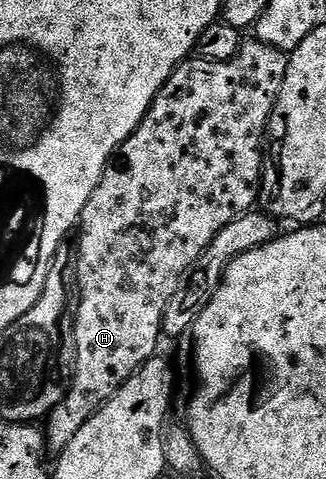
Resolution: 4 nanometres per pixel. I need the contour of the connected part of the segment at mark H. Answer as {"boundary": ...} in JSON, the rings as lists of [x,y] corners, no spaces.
{"boundary":[[[257,39],[243,40],[242,46],[236,51],[236,55],[232,55],[232,59],[227,61],[209,61],[197,55],[191,56],[176,67],[176,71],[168,79],[168,83],[164,83],[164,87],[156,95],[156,99],[150,104],[150,110],[144,115],[144,119],[136,127],[133,135],[126,140],[125,143],[118,147],[117,153],[111,157],[110,162],[106,164],[104,175],[100,179],[100,183],[96,187],[96,191],[92,191],[92,199],[88,199],[88,203],[84,207],[81,218],[76,226],[76,234],[78,233],[78,241],[76,240],[76,269],[78,265],[78,289],[76,285],[76,304],[72,309],[72,329],[74,325],[74,333],[72,332],[72,340],[74,342],[74,364],[72,366],[72,380],[69,389],[67,389],[64,399],[60,399],[60,403],[56,403],[54,410],[48,414],[44,421],[44,436],[49,452],[57,455],[64,451],[64,447],[68,447],[68,443],[72,443],[72,438],[76,436],[76,431],[80,431],[80,427],[84,427],[84,423],[88,423],[88,419],[92,419],[92,415],[96,415],[96,411],[100,411],[102,405],[108,403],[108,399],[112,399],[112,395],[116,395],[116,391],[120,391],[120,387],[124,387],[124,383],[128,383],[128,379],[132,379],[146,364],[159,352],[158,340],[163,340],[162,320],[164,319],[164,311],[168,307],[168,303],[174,301],[175,295],[182,290],[182,282],[186,280],[186,274],[200,259],[200,255],[204,255],[204,251],[208,247],[208,243],[212,243],[212,239],[216,239],[216,235],[220,231],[224,231],[224,227],[228,227],[228,223],[232,223],[232,219],[236,219],[240,215],[251,212],[258,205],[258,190],[262,188],[262,159],[264,156],[264,134],[267,132],[270,116],[274,110],[276,99],[280,95],[280,87],[284,87],[284,75],[288,69],[289,56],[287,50],[277,49],[268,43]]]}

